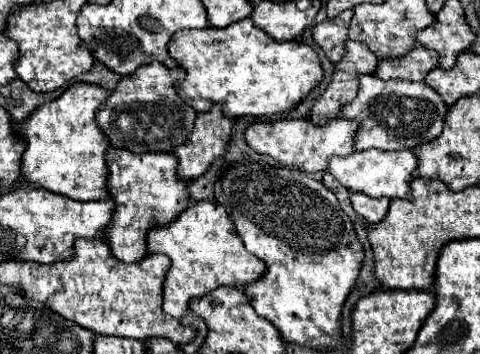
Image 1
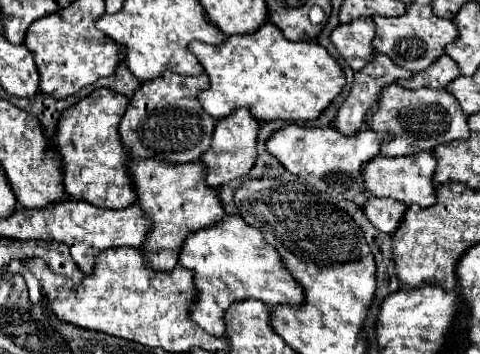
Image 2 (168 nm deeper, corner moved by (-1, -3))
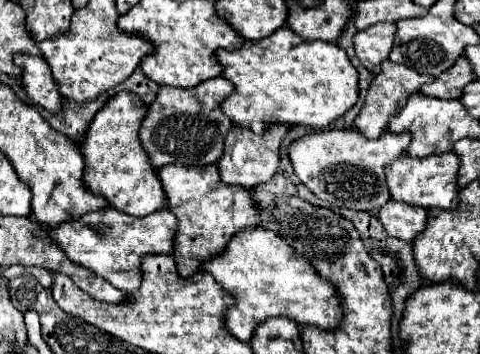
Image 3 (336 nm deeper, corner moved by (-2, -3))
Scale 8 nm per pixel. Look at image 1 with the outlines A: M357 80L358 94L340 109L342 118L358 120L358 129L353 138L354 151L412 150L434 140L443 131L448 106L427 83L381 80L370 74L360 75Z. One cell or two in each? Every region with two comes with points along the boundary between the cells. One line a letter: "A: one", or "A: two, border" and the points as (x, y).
A: one

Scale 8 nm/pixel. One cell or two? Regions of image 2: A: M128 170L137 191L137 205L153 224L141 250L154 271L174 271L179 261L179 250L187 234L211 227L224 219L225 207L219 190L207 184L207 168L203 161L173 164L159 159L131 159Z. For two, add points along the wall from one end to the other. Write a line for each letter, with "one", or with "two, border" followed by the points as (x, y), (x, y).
A: one

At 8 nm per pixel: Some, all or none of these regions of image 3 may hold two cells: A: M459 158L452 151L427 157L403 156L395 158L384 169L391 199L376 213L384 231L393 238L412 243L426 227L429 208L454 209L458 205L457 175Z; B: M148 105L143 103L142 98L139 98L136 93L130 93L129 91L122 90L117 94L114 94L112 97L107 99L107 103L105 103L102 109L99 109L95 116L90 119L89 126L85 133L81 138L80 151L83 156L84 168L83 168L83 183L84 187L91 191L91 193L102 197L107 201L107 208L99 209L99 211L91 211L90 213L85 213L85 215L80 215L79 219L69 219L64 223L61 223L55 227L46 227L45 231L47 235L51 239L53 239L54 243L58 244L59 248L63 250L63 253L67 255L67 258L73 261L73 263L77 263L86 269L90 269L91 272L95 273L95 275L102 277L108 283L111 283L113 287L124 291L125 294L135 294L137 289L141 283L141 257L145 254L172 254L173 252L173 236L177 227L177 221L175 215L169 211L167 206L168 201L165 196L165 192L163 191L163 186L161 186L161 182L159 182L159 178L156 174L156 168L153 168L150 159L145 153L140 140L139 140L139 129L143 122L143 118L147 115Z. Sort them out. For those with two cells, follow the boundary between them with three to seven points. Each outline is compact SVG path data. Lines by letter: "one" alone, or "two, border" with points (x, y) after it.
A: two, border (391, 199), (422, 206), (425, 209)
B: two, border (107, 206), (135, 216), (143, 216), (159, 207), (166, 206)

